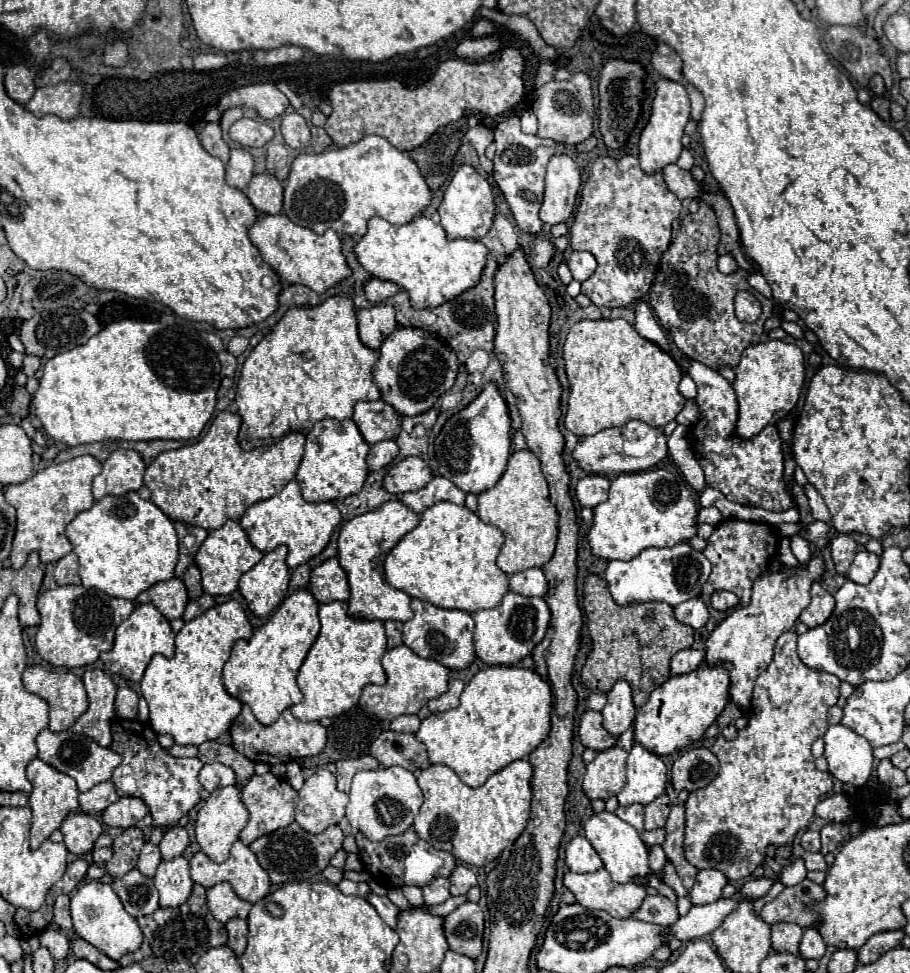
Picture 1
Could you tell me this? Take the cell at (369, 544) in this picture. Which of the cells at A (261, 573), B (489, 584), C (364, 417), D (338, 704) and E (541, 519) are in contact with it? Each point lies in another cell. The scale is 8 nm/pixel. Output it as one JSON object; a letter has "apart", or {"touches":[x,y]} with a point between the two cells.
{"A":"apart","B":{"touches":[386,555]},"C":"apart","D":{"touches":[360,618]},"E":"apart"}

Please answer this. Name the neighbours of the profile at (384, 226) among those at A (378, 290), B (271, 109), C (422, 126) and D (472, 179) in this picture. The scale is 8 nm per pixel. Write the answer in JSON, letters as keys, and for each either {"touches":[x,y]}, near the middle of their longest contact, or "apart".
{"A":{"touches":[386,280]},"B":"apart","C":"apart","D":{"touches":[454,238]}}

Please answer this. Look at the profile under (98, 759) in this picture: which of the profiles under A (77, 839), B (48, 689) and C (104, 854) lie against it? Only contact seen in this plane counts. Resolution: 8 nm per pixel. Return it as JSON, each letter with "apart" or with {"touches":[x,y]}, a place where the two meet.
{"A":"apart","B":{"touches":[58,732]},"C":"apart"}

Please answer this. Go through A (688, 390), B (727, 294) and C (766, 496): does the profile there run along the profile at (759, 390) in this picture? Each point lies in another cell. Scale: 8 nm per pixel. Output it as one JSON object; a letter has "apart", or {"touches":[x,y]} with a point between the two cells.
{"A":"apart","B":{"touches":[744,349]},"C":{"touches":[737,418]}}

